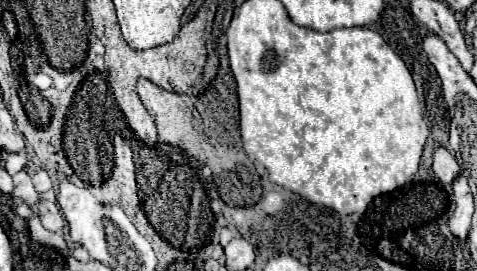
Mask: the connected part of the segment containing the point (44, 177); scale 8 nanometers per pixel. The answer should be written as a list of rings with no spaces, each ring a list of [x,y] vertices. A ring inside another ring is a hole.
[[[41,167],[41,168],[42,168],[41,170],[37,171],[32,176],[32,182],[33,182],[34,188],[38,193],[42,193],[43,192],[42,190],[45,187],[53,188],[53,183],[52,183],[52,180],[50,178],[48,172],[45,169],[43,169],[43,167]]]

